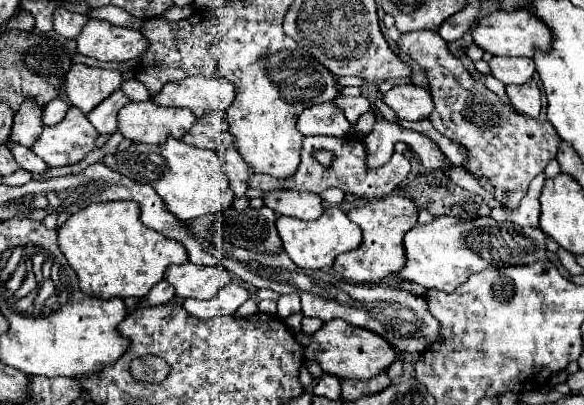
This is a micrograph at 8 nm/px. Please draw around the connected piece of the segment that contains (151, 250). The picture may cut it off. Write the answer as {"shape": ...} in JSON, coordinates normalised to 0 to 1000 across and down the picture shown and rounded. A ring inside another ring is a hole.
{"shape":[[[231,499],[152,504],[101,558],[98,598],[135,686],[135,711],[159,736],[241,736],[279,691],[289,652],[324,642],[313,602],[286,593],[272,573],[259,573],[259,563],[238,543]]]}

